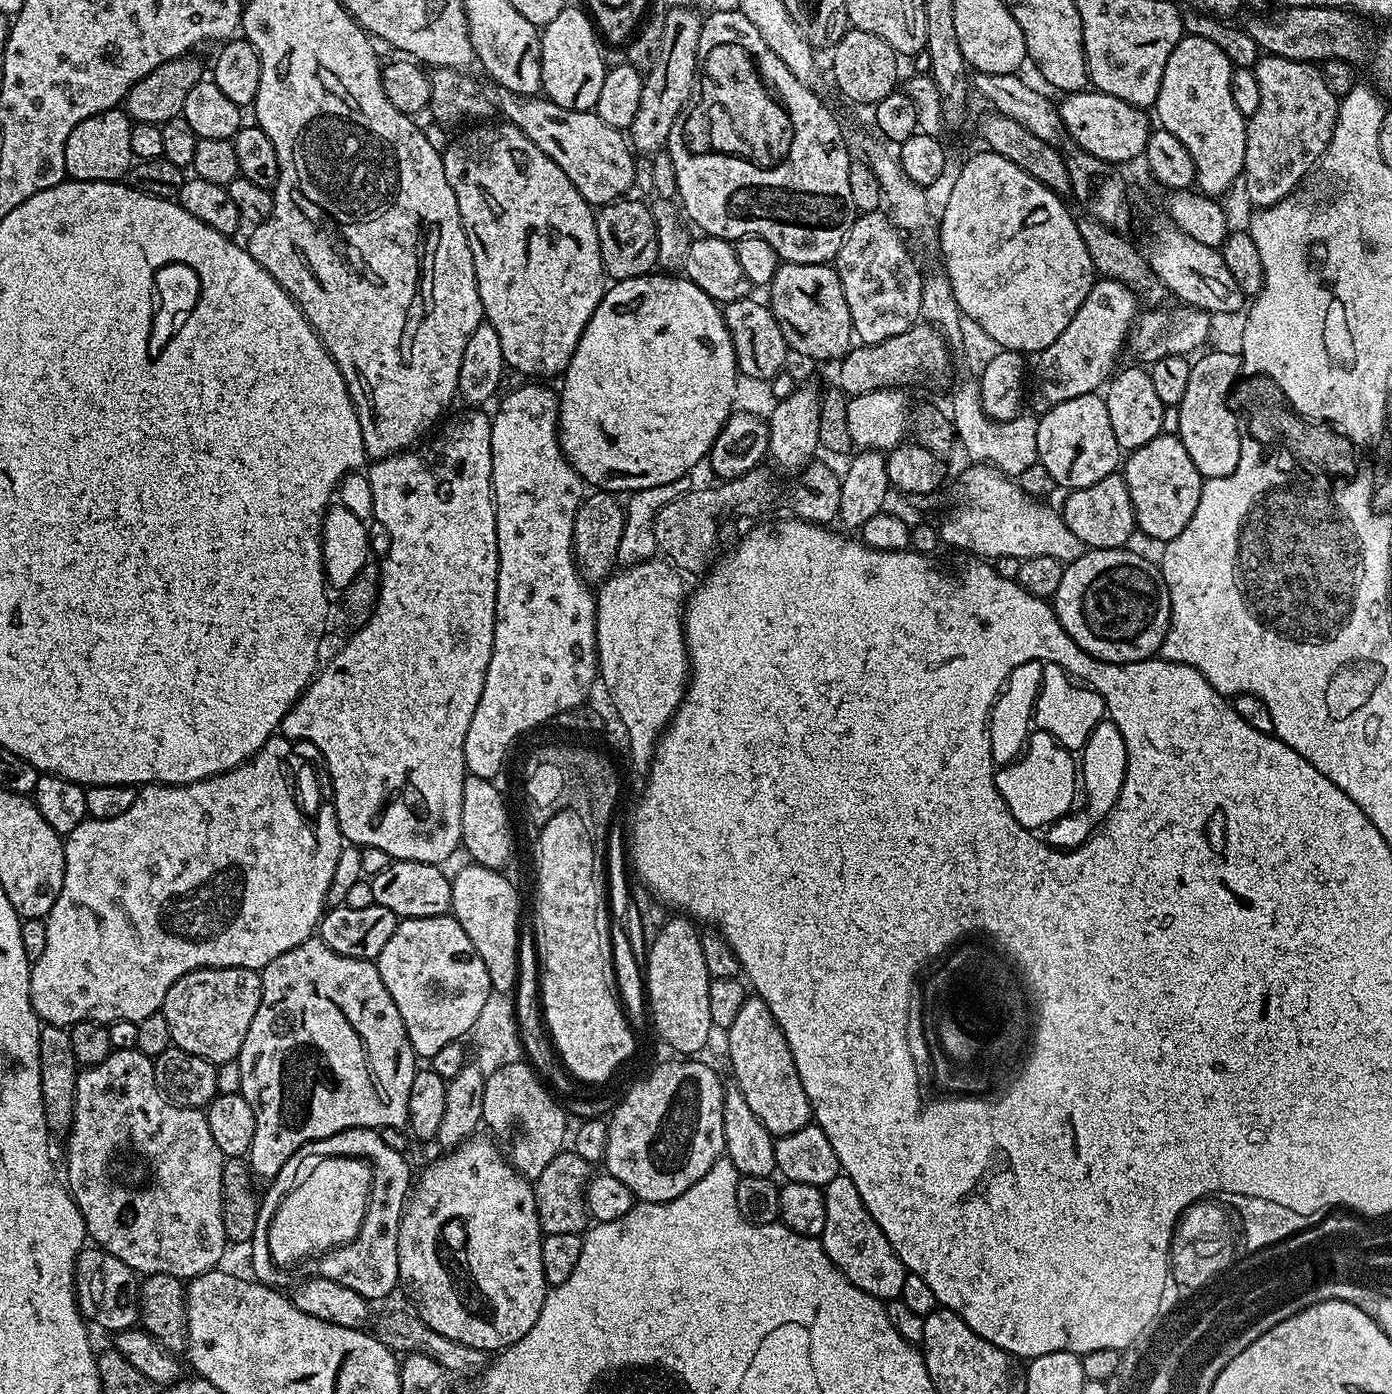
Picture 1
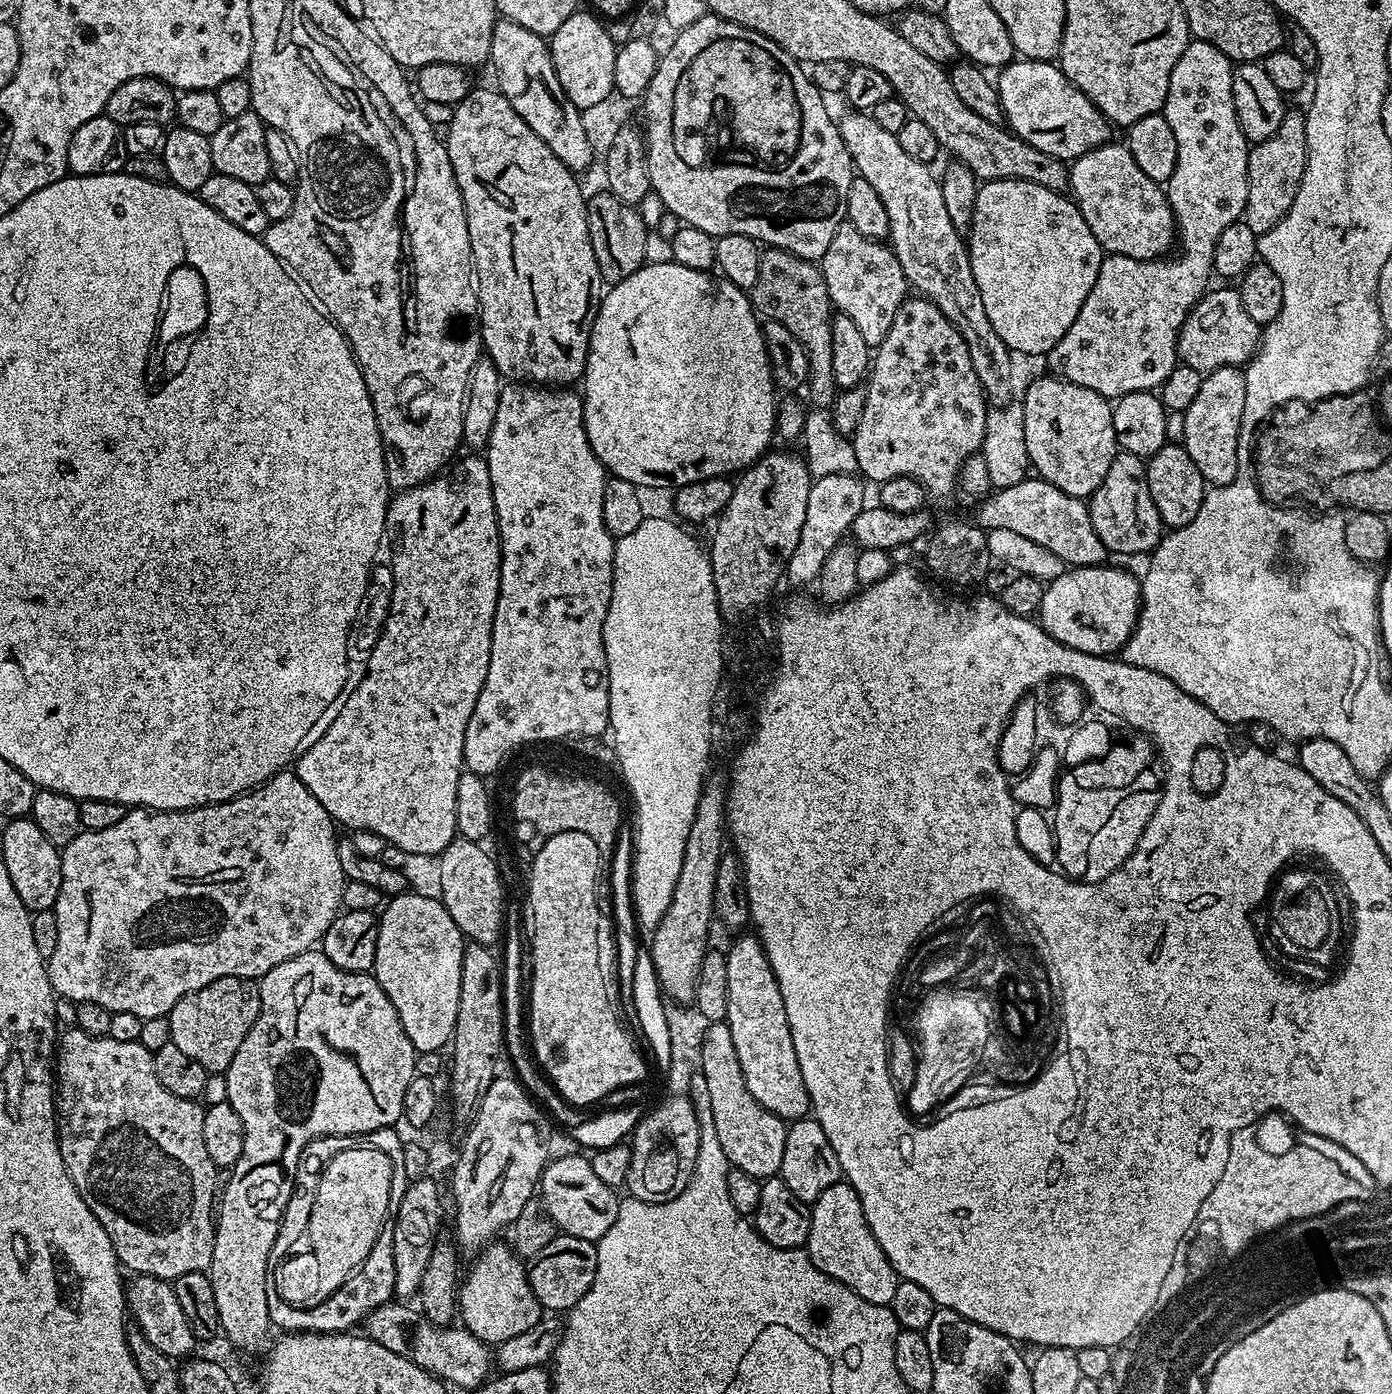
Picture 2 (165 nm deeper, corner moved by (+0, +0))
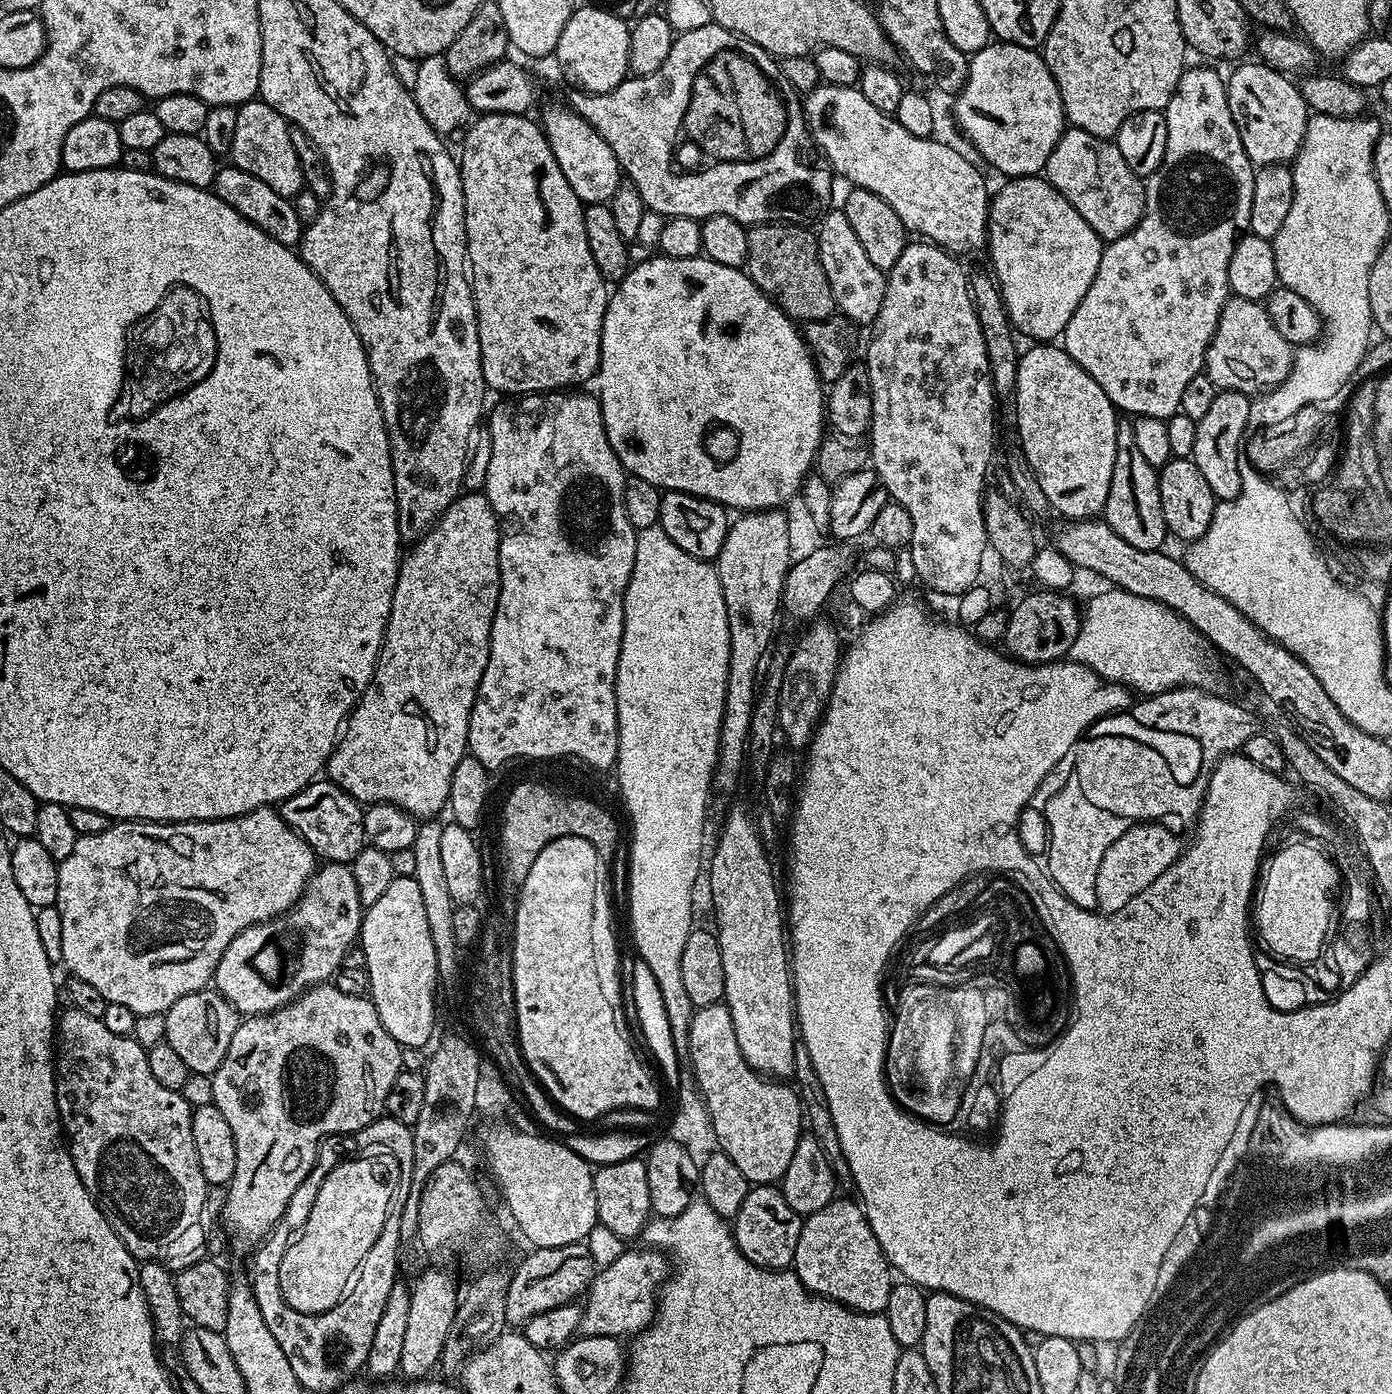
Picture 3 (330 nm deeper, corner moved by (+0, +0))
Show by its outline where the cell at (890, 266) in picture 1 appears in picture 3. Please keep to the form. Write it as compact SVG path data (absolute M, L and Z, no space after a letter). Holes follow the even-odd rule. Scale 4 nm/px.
M829 210L819 217L818 225L815 229L816 241L818 242L818 254L822 262L822 270L826 270L826 278L830 281L830 290L834 294L839 315L845 316L857 326L871 326L876 323L878 310L882 310L882 298L886 294L886 282L888 277L885 272L878 270L874 262L870 262L870 257L866 255L866 250L862 250L858 238L854 235L849 220L843 210Z

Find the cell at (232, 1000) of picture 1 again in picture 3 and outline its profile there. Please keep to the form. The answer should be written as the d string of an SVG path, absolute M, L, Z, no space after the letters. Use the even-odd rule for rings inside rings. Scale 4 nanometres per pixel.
M211 987L204 988L194 994L186 994L186 998L178 998L174 1006L164 1013L166 1018L165 1041L174 1046L175 1052L186 1062L189 1073L197 1072L203 1076L211 1076L218 1070L222 1058L226 1058L226 1050L230 1050L230 1038L234 1038L234 1030L238 1030L242 1016L222 994Z

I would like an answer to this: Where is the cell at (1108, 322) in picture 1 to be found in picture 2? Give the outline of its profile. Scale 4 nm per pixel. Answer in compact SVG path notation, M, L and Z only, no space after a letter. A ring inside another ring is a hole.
M1193 39L1186 46L1186 50L1182 50L1182 58L1178 58L1178 62L1170 74L1170 86L1162 109L1162 115L1166 118L1166 122L1170 122L1170 130L1174 130L1174 142L1178 142L1178 162L1174 166L1174 174L1168 179L1166 191L1169 206L1173 210L1180 253L1177 256L1168 254L1163 258L1152 260L1135 260L1130 257L1105 255L1102 266L1098 270L1098 278L1094 278L1094 286L1090 286L1090 294L1086 294L1086 302L1082 302L1082 310L1078 310L1078 318L1074 318L1070 330L1066 330L1066 334L1062 334L1060 341L1046 354L1046 361L1048 360L1049 366L1052 367L1049 368L1051 375L1059 376L1061 380L1074 382L1078 386L1086 386L1086 390L1094 390L1099 396L1105 398L1119 398L1135 392L1151 392L1159 389L1162 382L1166 382L1170 370L1174 370L1178 363L1176 343L1178 342L1178 334L1182 330L1182 322L1186 322L1192 307L1205 292L1209 291L1210 283L1208 284L1208 279L1213 279L1214 276L1212 259L1214 258L1218 238L1222 238L1222 230L1226 230L1226 226L1237 223L1243 217L1246 194L1248 193L1248 150L1250 142L1268 140L1274 134L1274 130L1278 130L1278 126L1282 126L1282 118L1286 111L1284 100L1286 100L1285 93L1280 92L1278 86L1274 86L1274 82L1270 82L1266 70L1259 63L1240 62L1234 67L1233 61L1229 60L1226 54L1222 54L1222 50L1210 46L1210 42L1202 42L1198 39Z

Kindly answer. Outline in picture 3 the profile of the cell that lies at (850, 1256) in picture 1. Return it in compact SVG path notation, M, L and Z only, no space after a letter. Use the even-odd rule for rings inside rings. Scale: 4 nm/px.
M833 1198L826 1206L822 1206L822 1210L803 1217L791 1267L802 1286L806 1286L816 1296L827 1296L829 1300L836 1300L856 1312L883 1313L894 1283L893 1269L884 1256L878 1238L874 1238L874 1230L870 1230L863 1207L855 1199L840 1199Z

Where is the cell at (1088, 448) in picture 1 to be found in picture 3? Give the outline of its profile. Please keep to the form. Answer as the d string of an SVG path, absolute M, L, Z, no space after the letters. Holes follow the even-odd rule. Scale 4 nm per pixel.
M1036 342L1028 347L1032 348L1025 347L1020 354L1014 393L1016 428L1020 431L1018 444L1024 449L1053 513L1061 512L1069 521L1099 517L1106 506L1106 494L1110 494L1110 478L1114 474L1118 409L1106 398L1102 386L1063 347L1052 342Z

